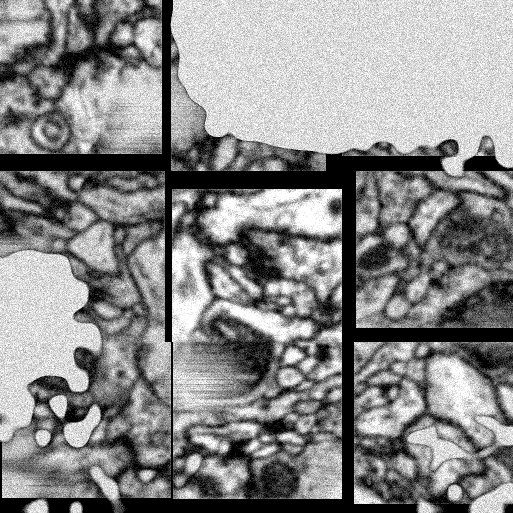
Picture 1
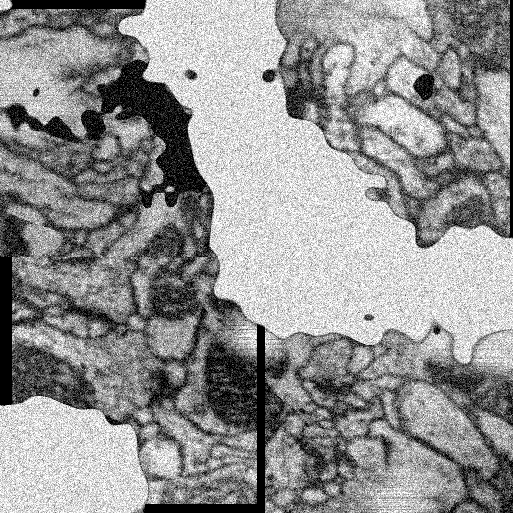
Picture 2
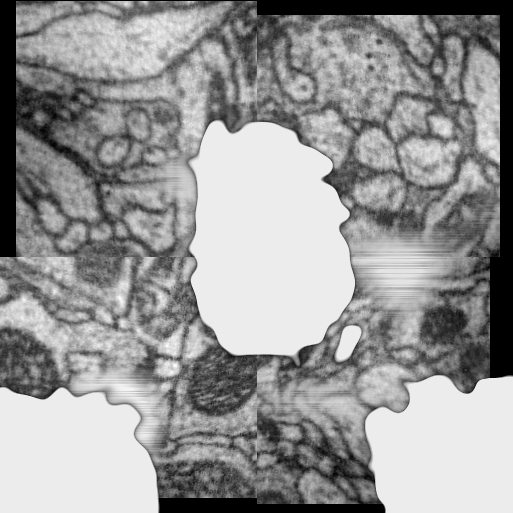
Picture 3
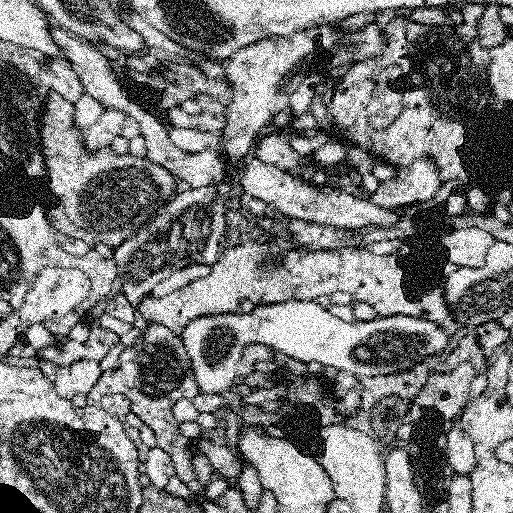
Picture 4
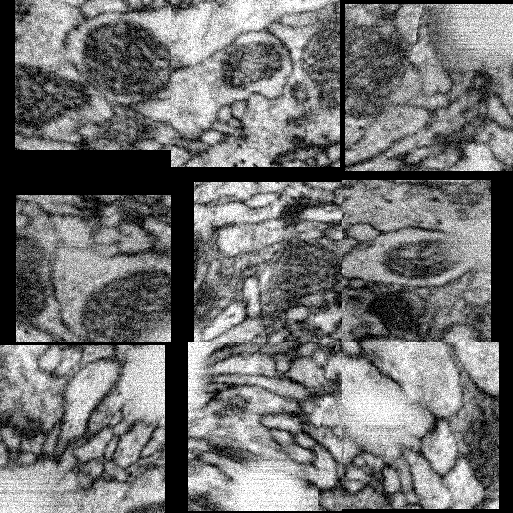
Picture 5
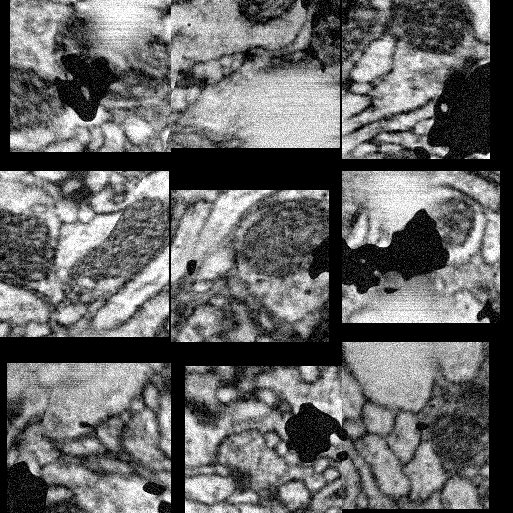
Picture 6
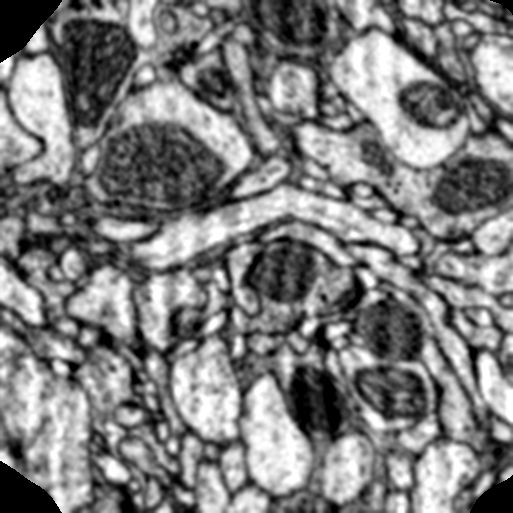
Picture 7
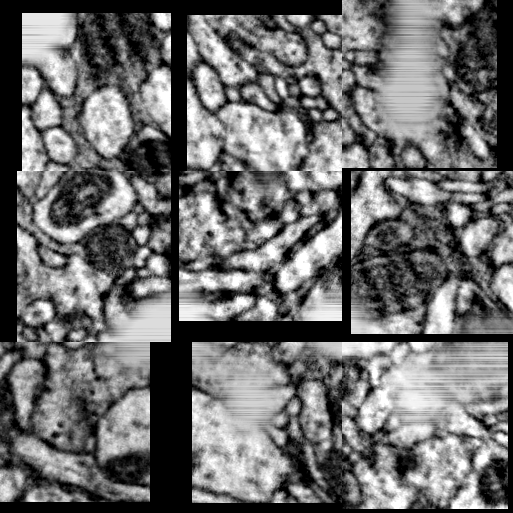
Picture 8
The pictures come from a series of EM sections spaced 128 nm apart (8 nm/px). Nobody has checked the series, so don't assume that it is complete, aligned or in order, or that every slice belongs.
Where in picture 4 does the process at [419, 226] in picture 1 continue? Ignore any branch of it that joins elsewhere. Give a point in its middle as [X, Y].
[479, 295]

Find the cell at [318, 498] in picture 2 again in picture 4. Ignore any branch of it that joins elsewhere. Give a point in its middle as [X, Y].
[176, 487]

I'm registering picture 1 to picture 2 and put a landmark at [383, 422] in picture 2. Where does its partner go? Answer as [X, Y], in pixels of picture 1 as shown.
[400, 388]

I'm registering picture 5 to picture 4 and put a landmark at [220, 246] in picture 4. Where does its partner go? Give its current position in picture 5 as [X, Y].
[239, 287]

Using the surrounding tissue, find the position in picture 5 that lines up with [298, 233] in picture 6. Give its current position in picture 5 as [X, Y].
[313, 267]

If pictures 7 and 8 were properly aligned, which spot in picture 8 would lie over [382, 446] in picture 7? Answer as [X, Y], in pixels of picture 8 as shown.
[83, 146]

